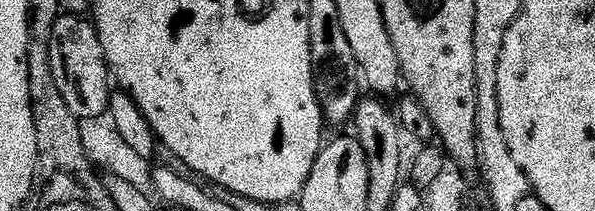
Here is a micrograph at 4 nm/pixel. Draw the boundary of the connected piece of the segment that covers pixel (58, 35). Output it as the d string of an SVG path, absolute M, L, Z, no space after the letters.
M59 16L51 29L49 48L53 79L57 83L57 91L61 91L69 106L69 111L73 111L73 115L80 121L108 112L111 107L113 78L94 24L86 16Z

